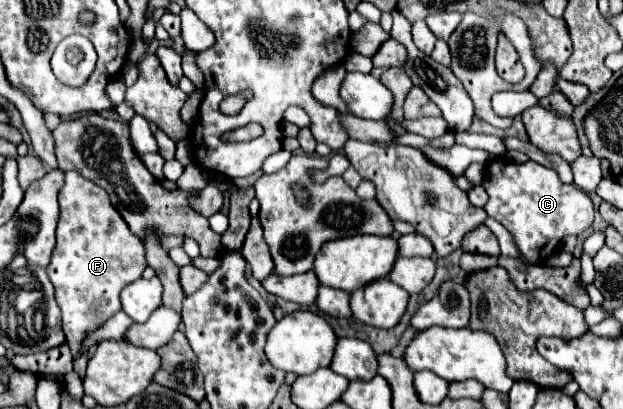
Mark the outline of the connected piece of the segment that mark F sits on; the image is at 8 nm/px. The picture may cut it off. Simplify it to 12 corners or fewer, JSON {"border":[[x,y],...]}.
{"border":[[64,174],[48,266],[74,360],[146,252],[108,194]]}

